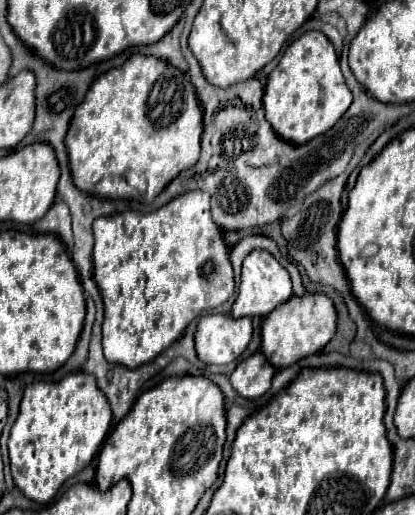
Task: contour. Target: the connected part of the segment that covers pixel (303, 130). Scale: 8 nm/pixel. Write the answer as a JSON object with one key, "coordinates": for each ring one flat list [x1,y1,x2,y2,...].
{"coordinates":[[307,31,287,47,279,65,271,71,265,85,263,109,267,121,281,139,303,145,327,133,343,117,351,101,353,95,341,75,333,43,321,31]]}

